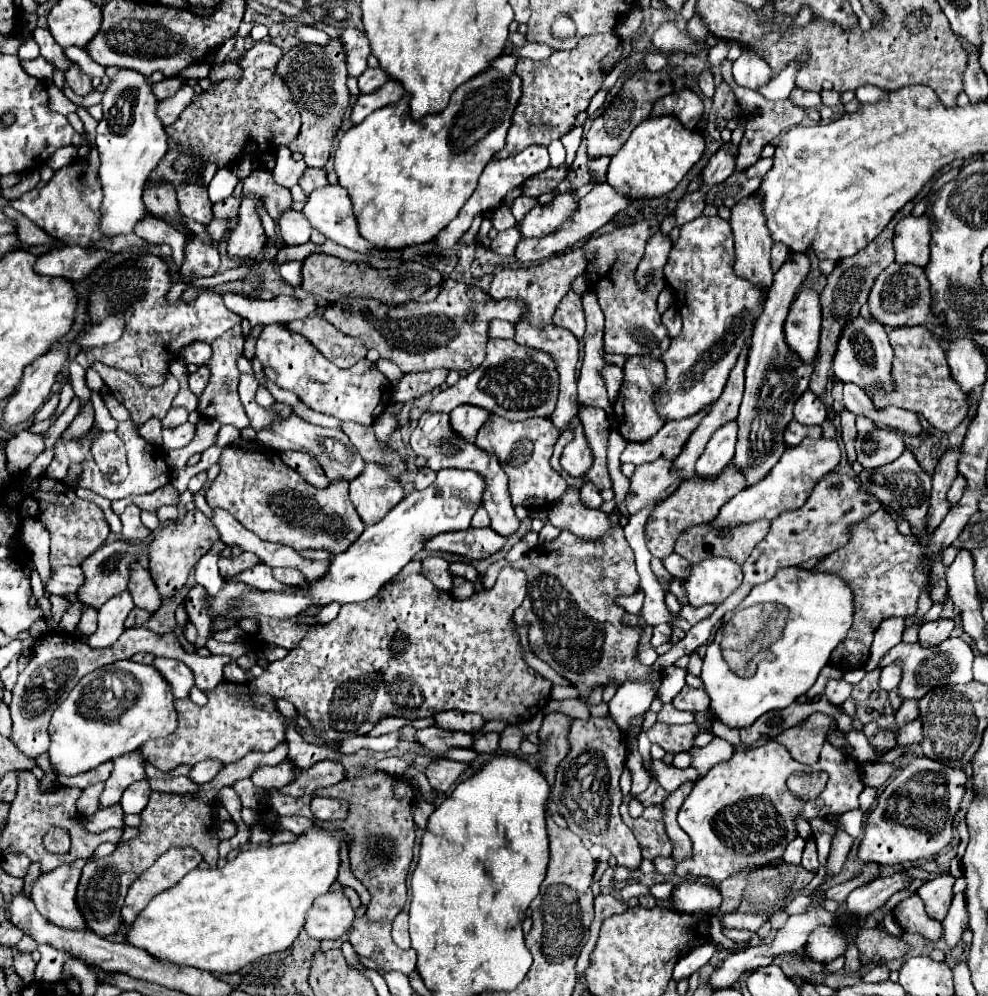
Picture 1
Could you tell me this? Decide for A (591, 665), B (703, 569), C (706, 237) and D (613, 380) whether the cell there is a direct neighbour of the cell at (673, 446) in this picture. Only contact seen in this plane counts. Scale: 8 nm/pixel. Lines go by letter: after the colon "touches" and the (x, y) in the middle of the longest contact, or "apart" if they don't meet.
A: touches (622, 453)
B: apart
C: touches (684, 418)
D: apart

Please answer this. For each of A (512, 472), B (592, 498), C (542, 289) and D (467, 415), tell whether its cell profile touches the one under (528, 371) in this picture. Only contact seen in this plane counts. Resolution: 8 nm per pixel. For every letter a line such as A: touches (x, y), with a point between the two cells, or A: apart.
A: touches (519, 420)
B: apart
C: touches (555, 367)
D: touches (472, 404)

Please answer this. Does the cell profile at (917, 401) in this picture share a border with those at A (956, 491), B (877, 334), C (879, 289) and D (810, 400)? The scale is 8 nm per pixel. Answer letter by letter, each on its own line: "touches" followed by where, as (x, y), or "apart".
A: apart
B: touches (891, 364)
C: touches (908, 326)
D: apart

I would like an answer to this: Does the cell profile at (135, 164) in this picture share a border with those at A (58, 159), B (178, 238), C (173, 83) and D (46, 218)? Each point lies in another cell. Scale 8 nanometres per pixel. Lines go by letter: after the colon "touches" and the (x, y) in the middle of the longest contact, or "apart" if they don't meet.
A: apart
B: touches (140, 220)
C: touches (153, 92)
D: touches (102, 193)

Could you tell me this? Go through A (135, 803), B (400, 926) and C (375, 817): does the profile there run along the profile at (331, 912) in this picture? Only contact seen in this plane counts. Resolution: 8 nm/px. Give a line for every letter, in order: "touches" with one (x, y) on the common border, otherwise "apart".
A: apart
B: apart
C: touches (349, 928)

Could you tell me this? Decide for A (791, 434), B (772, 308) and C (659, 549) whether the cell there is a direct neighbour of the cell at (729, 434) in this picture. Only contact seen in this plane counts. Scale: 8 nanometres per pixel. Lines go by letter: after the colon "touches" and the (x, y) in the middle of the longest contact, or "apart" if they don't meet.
A: apart
B: touches (736, 441)
C: touches (713, 478)

